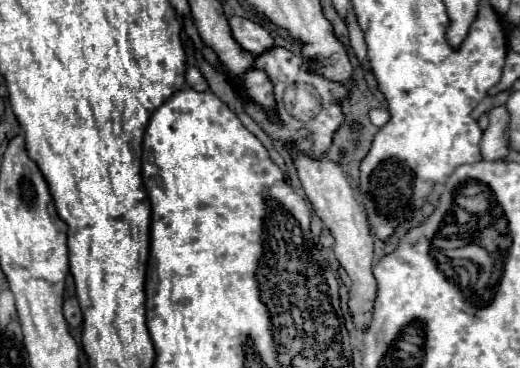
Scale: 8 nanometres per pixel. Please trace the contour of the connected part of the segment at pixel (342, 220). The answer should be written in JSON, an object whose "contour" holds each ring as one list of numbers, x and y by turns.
{"contour":[[297,155,295,167,299,173,299,179,303,183,305,195,309,197,317,217,323,221,323,225,331,231,335,245,335,257,341,263,341,267,351,277,351,289,349,289,349,313,353,319,353,325,361,331,369,329,369,317,373,317,373,297,377,297,377,281,373,277,373,233,369,229,369,221,365,217,365,209,361,209,361,203,355,199,355,193,347,181,347,173,329,159,311,159,305,155]]}

